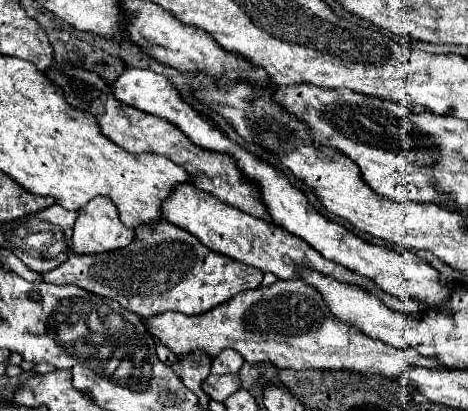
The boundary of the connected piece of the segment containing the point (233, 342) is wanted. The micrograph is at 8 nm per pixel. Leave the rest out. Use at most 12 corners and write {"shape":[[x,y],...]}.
{"shape":[[300,279],[144,325],[178,357],[404,375],[446,369],[346,325]]}

